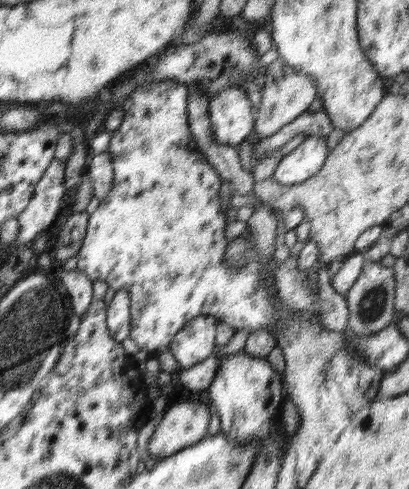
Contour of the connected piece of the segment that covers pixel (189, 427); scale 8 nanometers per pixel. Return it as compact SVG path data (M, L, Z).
M175 403L163 413L161 422L147 444L144 458L148 458L149 454L159 459L167 458L208 436L211 412L205 403Z

